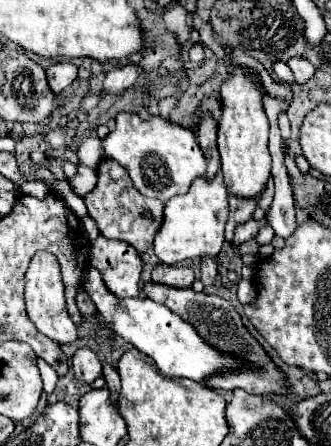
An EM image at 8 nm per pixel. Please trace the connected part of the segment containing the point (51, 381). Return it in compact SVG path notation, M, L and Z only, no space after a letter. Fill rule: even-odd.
M37 357L37 364L43 380L43 390L47 394L51 394L55 390L59 377L53 368L49 366L49 364L47 364L43 359Z

